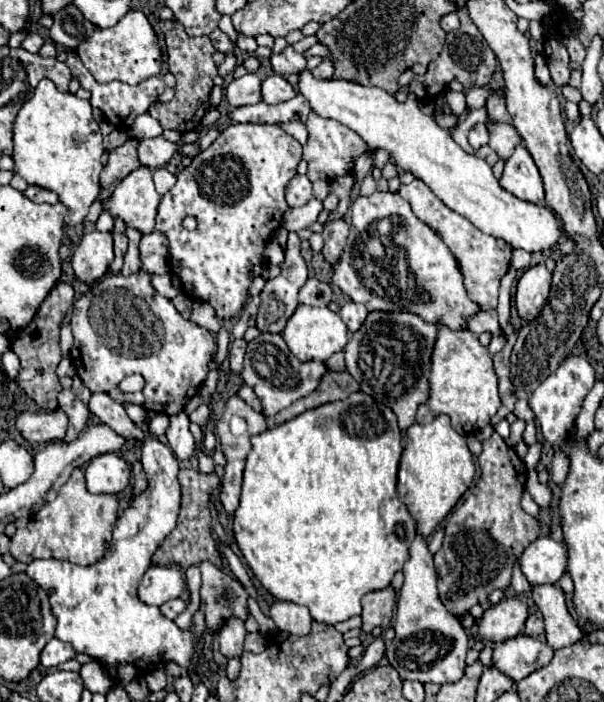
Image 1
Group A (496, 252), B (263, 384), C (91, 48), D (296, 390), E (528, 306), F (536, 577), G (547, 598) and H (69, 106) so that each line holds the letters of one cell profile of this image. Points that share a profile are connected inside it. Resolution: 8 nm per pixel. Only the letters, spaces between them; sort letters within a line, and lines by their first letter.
A
B D
C
E
F
G
H

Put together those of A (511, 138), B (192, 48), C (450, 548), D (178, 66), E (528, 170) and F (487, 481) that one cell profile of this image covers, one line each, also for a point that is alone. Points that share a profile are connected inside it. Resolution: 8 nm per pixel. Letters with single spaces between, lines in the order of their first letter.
A
B D
C F
E

